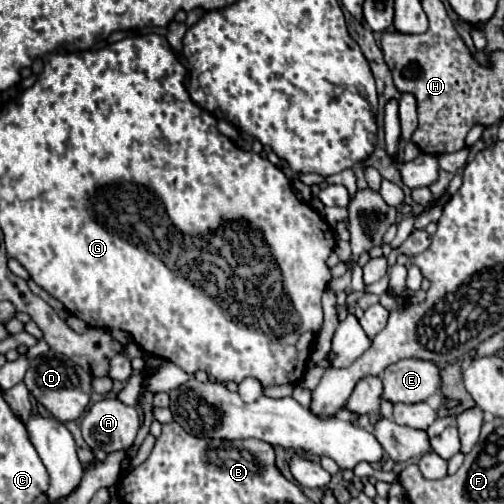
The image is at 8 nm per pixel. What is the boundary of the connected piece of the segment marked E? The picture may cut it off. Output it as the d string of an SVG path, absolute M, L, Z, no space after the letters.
M399 360L383 374L383 398L415 404L441 392L441 368L431 360Z

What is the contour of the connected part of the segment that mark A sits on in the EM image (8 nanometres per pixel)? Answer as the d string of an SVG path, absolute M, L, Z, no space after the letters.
M115 398L95 402L81 422L83 440L91 448L101 448L107 454L129 448L137 436L137 430L137 410Z

